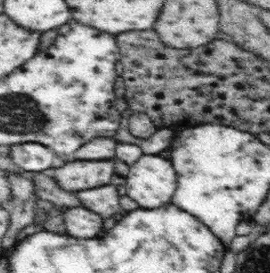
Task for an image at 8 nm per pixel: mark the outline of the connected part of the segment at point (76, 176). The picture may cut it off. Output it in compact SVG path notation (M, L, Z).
M72 161L64 167L54 169L54 179L66 191L82 191L100 185L108 185L114 173L114 163L110 161Z

